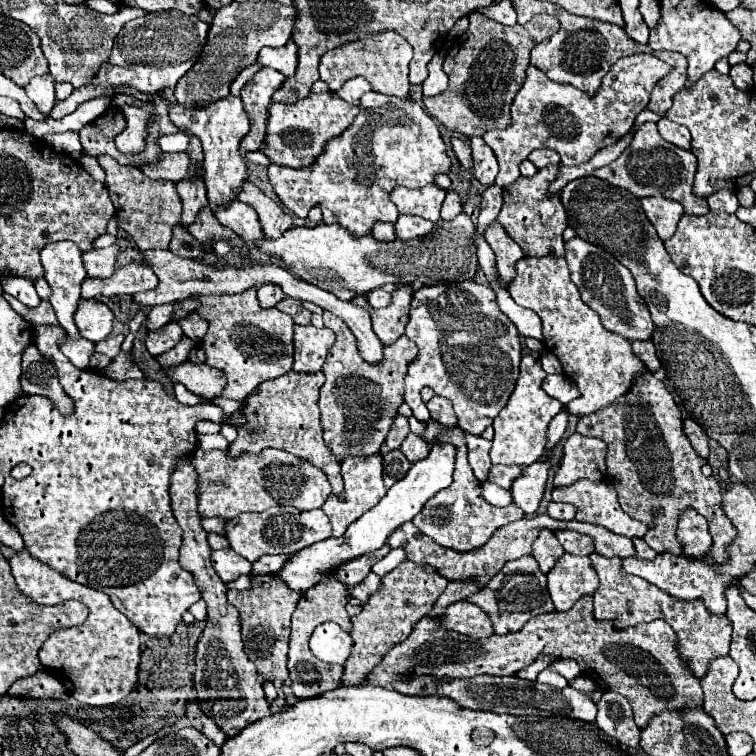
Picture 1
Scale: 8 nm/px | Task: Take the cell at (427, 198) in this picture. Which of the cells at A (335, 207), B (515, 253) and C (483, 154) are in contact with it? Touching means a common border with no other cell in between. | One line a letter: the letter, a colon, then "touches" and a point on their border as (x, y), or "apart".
A: touches (408, 187)
B: apart
C: apart

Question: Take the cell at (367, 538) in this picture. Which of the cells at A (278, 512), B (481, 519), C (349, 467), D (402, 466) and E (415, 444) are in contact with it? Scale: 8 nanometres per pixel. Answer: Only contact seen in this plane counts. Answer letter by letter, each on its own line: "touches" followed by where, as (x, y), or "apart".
A: touches (309, 545)
B: touches (451, 477)
C: touches (362, 514)
D: touches (401, 477)
E: touches (425, 457)

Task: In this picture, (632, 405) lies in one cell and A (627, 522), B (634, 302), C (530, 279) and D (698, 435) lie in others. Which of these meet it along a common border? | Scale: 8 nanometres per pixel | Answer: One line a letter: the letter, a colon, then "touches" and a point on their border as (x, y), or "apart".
A: touches (632, 517)
B: apart
C: touches (617, 399)
D: touches (691, 443)

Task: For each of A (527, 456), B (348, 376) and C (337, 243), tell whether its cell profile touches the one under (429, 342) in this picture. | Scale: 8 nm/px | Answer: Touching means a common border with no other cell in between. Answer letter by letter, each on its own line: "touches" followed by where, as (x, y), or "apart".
A: touches (512, 391)
B: touches (409, 363)
C: touches (466, 280)

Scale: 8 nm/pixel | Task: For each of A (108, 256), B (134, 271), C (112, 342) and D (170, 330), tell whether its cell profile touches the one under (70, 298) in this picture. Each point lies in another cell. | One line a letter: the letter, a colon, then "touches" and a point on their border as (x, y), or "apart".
A: touches (83, 265)
B: touches (80, 287)
C: apart
D: apart

